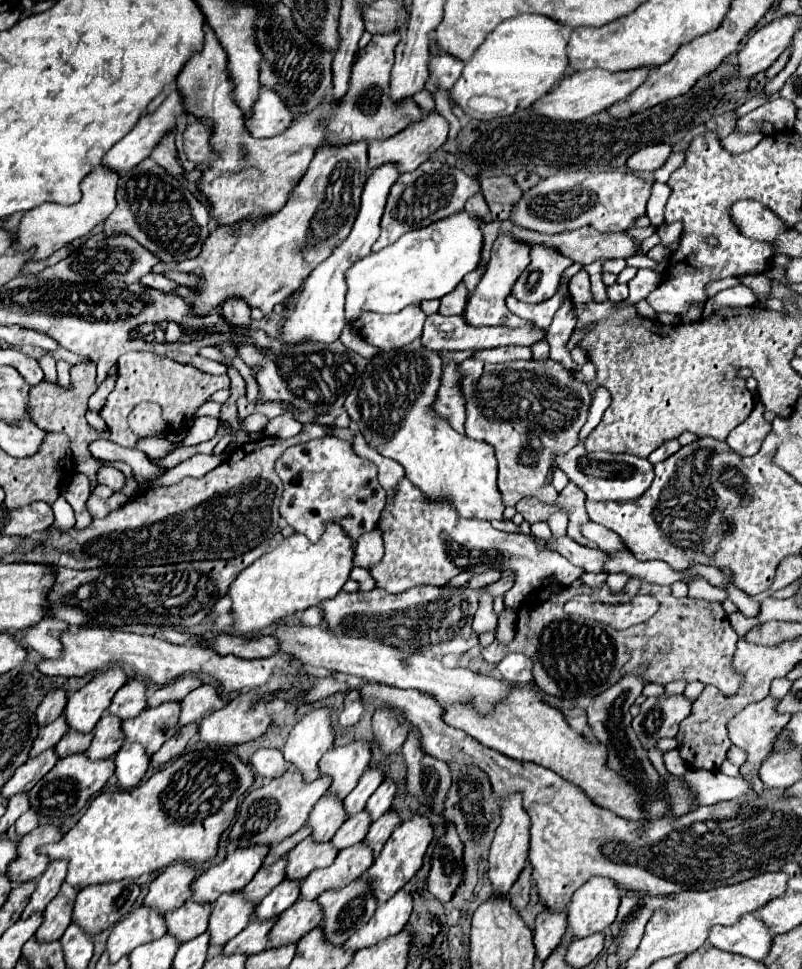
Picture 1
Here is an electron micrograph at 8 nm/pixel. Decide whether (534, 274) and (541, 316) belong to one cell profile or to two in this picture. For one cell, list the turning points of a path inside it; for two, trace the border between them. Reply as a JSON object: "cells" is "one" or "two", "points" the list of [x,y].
{"cells":"two","points":[[511,295],[514,296],[515,299],[518,299],[520,302],[542,303],[546,300],[549,300],[550,298],[553,298],[560,288]]}

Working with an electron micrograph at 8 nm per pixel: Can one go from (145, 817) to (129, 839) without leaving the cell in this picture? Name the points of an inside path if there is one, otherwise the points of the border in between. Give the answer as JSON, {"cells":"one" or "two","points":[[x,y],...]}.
{"cells":"one","points":[[140,830]]}

